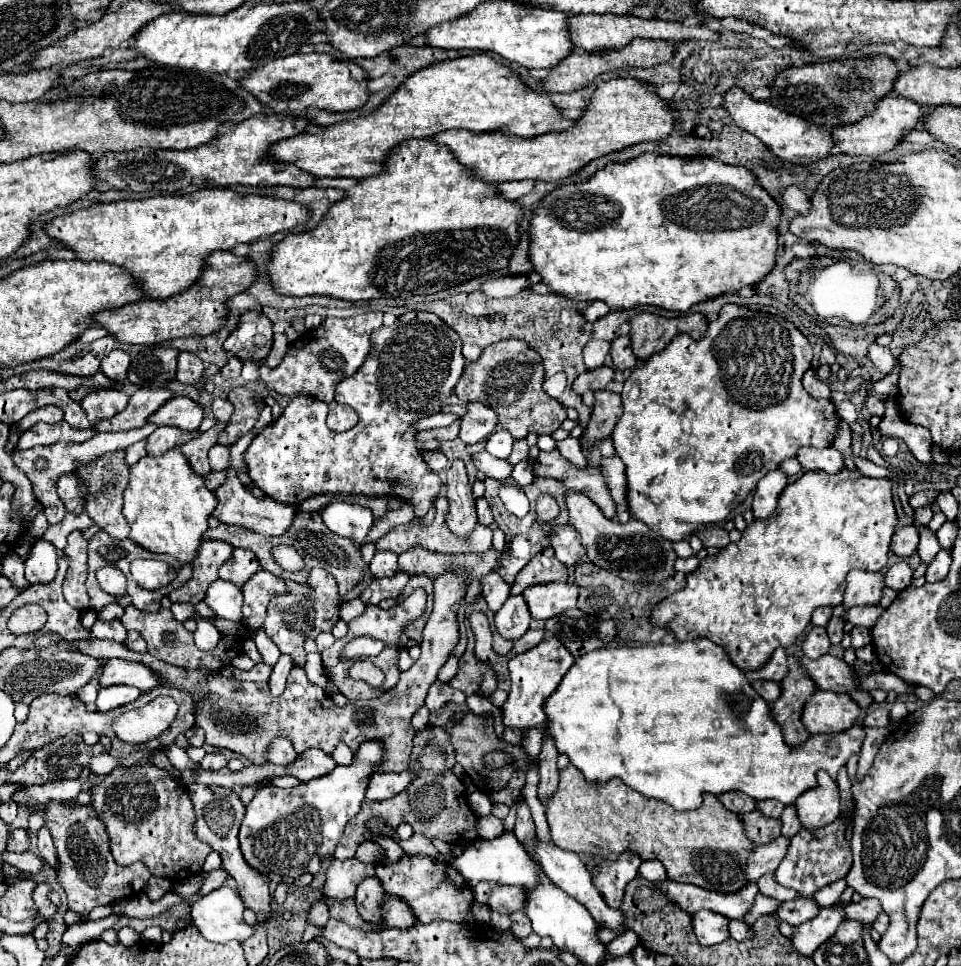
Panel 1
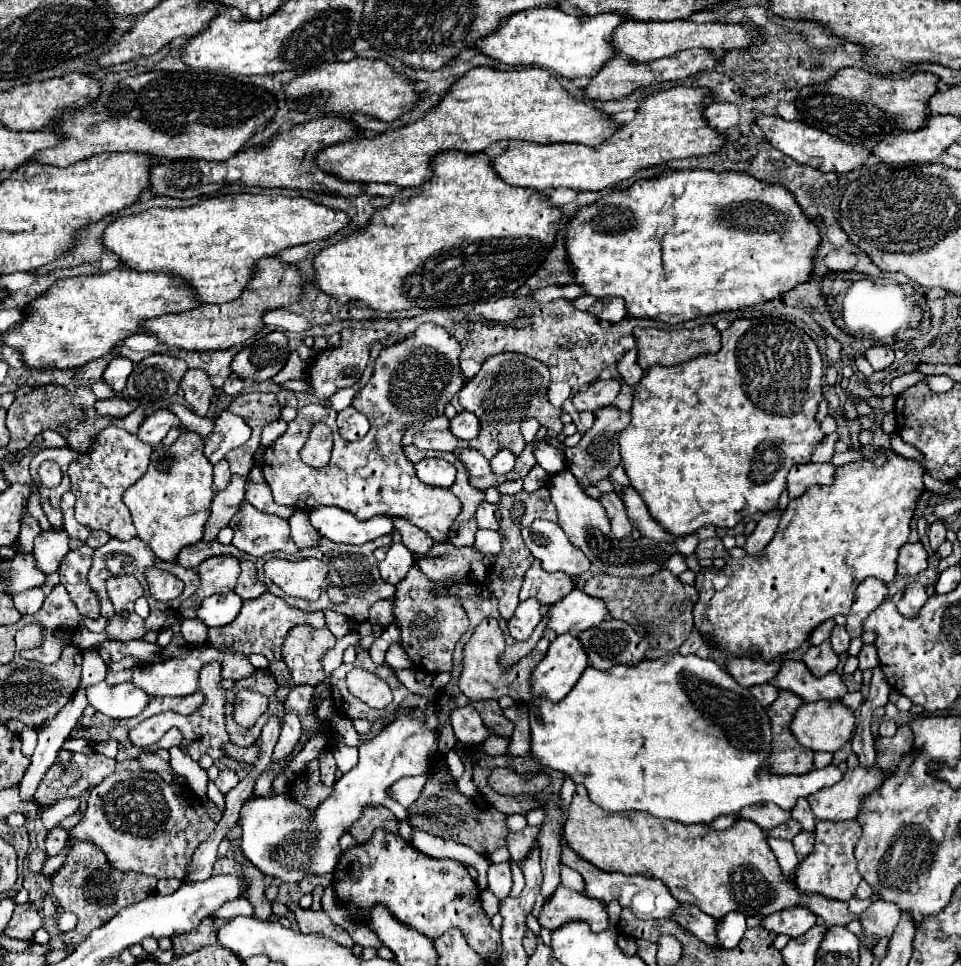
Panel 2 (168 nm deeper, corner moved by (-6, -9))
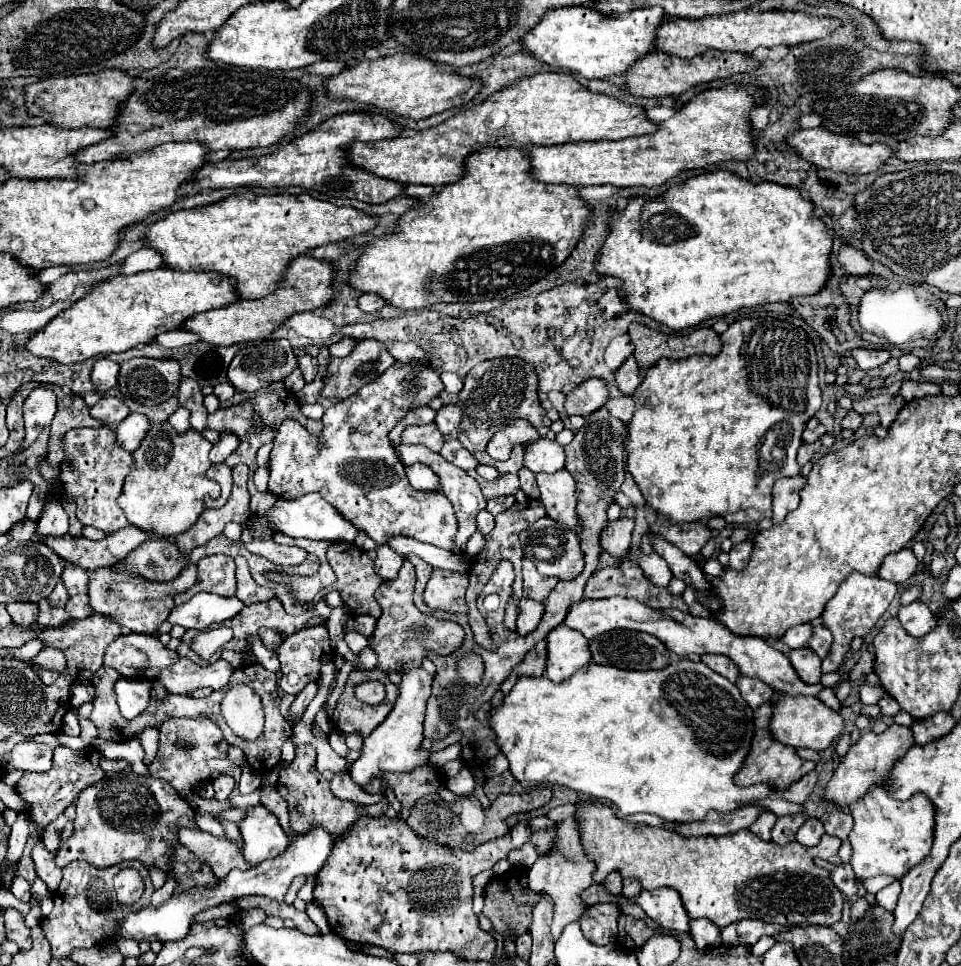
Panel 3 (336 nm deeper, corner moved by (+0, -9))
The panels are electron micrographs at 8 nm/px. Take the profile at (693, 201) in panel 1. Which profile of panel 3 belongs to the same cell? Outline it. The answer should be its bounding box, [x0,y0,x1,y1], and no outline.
[595,170,831,330]

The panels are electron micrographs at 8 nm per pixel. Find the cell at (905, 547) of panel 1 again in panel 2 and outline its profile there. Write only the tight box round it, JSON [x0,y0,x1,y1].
[897,542,927,576]

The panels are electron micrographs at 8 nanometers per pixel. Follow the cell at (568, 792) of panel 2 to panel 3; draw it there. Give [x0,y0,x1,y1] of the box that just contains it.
[529,824,557,856]

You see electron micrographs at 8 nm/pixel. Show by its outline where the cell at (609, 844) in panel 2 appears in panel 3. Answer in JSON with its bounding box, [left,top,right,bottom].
[575,802,843,928]

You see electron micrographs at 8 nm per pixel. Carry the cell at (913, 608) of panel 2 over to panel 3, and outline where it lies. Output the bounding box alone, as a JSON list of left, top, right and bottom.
[897,602,935,638]

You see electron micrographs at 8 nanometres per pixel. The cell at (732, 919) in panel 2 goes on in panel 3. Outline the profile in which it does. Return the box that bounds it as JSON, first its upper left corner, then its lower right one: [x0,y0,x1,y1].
[689,918,721,948]

